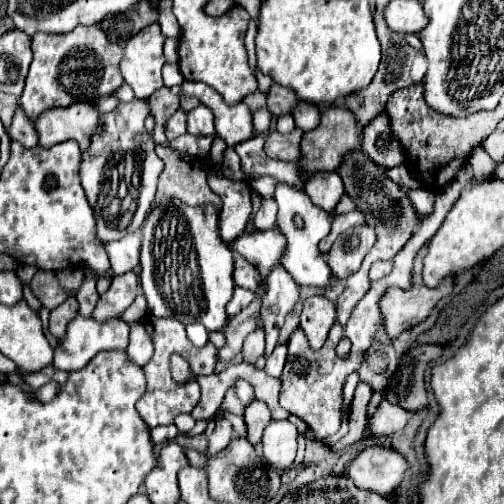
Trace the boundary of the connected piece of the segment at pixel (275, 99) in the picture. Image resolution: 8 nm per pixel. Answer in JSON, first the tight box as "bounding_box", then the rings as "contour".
{"bounding_box":[266,83,296,115],"contour":[[[272,83],[270,91],[268,91],[268,103],[266,105],[272,111],[272,115],[290,113],[292,107],[296,105],[296,93],[284,85]]]}

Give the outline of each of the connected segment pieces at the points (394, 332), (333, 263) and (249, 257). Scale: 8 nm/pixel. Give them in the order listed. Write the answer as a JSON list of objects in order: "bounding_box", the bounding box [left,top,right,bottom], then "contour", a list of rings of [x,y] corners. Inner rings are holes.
[{"bounding_box":[380,245,454,337],"contour":[[[426,245],[418,251],[418,255],[414,257],[414,269],[412,269],[412,287],[410,289],[400,289],[400,287],[390,287],[382,293],[380,297],[380,311],[382,311],[382,317],[384,317],[384,327],[386,327],[386,333],[390,337],[398,337],[404,329],[410,329],[414,327],[416,323],[420,323],[422,319],[428,317],[428,313],[432,311],[432,307],[442,299],[446,297],[452,287],[454,287],[454,277],[444,277],[440,281],[440,285],[436,289],[428,289],[424,283],[422,283],[422,259],[426,255]]]},{"bounding_box":[326,225,376,279],"contour":[[[360,225],[348,229],[344,235],[336,239],[330,253],[326,255],[330,271],[340,279],[346,279],[350,273],[358,271],[364,255],[374,245],[374,241],[376,241],[376,233],[372,227]]]},{"bounding_box":[230,227,286,277],"contour":[[[276,227],[268,231],[242,233],[230,243],[232,251],[240,253],[248,263],[252,263],[262,277],[266,277],[268,271],[280,263],[284,245],[286,239],[280,231],[276,231]]]}]

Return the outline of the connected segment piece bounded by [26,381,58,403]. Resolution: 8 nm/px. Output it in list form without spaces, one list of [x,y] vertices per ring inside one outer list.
[[[50,381],[50,383],[42,385],[40,389],[32,389],[32,387],[28,385],[26,389],[28,389],[28,391],[36,391],[36,399],[38,399],[38,401],[42,401],[42,403],[48,403],[48,401],[52,401],[52,399],[54,399],[54,395],[56,395],[56,391],[58,391],[58,383]]]

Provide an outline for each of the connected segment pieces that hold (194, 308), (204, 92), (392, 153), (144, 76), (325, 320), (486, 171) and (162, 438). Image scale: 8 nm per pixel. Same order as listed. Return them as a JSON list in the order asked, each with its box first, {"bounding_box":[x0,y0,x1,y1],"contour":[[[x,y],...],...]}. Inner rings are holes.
[{"bounding_box":[140,199,234,331],"contour":[[[178,199],[160,201],[158,207],[160,211],[148,211],[140,227],[140,283],[150,313],[180,319],[184,325],[202,323],[208,331],[222,331],[228,321],[226,303],[234,293],[234,253],[220,237],[216,207],[190,207]]]},{"bounding_box":[182,81,254,147],"contour":[[[184,81],[182,91],[186,95],[196,95],[202,105],[206,105],[214,113],[214,127],[216,133],[226,141],[226,145],[234,147],[254,135],[252,127],[252,113],[244,101],[236,103],[236,107],[228,107],[212,87],[204,83]]]},{"bounding_box":[362,115,404,169],"contour":[[[380,115],[368,127],[364,127],[362,149],[382,167],[390,169],[404,163],[404,151],[400,151],[400,143],[392,139],[388,115]]]},{"bounding_box":[120,23,164,99],"contour":[[[158,23],[146,25],[126,41],[120,71],[124,81],[134,89],[138,99],[150,97],[156,89],[164,85],[160,73],[164,65],[162,45],[164,35],[160,33]]]},{"bounding_box":[300,295,336,349],"contour":[[[316,295],[304,301],[304,309],[300,315],[300,327],[304,329],[310,347],[320,349],[326,341],[330,327],[336,321],[336,307],[324,295]]]},{"bounding_box":[470,151,494,181],"contour":[[[476,151],[474,155],[470,155],[470,163],[476,169],[476,179],[484,181],[488,177],[492,177],[492,169],[494,169],[494,161],[488,157],[486,151]]]},{"bounding_box":[150,425,178,443],"contour":[[[160,425],[160,427],[150,429],[152,443],[168,443],[168,441],[172,441],[176,435],[178,435],[178,427],[176,427],[176,425]]]}]

